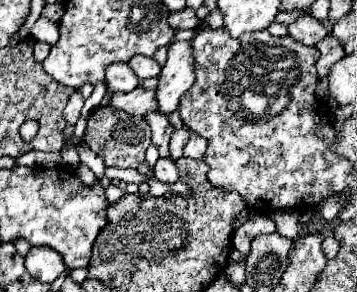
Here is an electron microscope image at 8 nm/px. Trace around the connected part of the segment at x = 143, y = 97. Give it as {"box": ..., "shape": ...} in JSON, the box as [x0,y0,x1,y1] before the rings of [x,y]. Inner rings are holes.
{"box":[109,87,157,115],"shape":[[[137,87],[135,91],[129,91],[125,95],[111,93],[109,107],[127,111],[129,115],[145,115],[149,111],[157,111],[155,91],[145,91],[143,87]]]}

